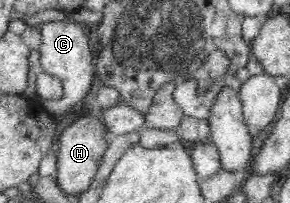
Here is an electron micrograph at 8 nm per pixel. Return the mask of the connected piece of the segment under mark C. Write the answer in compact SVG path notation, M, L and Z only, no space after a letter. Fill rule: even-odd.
M47 21L41 25L39 31L39 63L43 71L58 77L62 81L63 95L58 99L44 99L37 100L38 105L41 106L45 112L55 116L61 116L66 113L67 109L71 109L78 102L83 101L89 90L91 89L94 71L93 71L93 56L91 56L91 49L89 46L88 28L70 21Z

